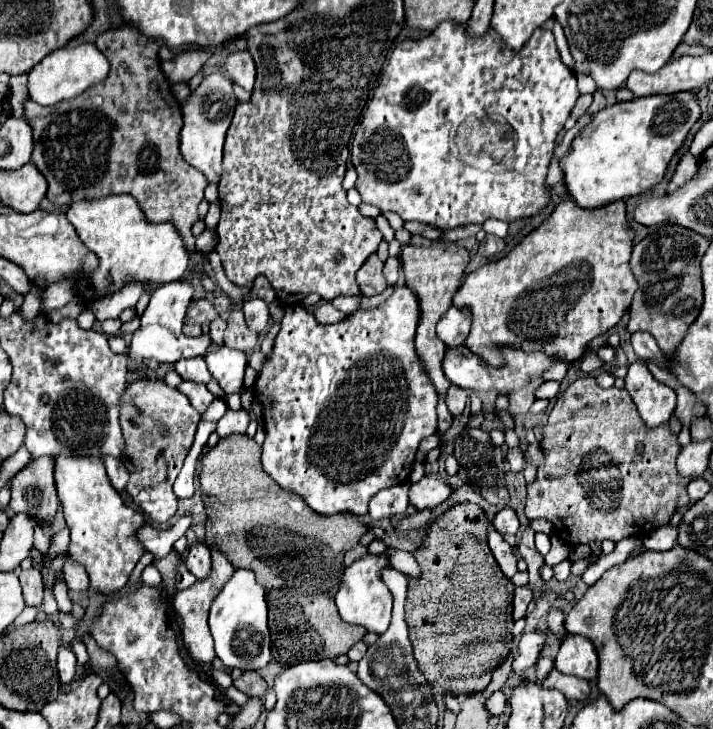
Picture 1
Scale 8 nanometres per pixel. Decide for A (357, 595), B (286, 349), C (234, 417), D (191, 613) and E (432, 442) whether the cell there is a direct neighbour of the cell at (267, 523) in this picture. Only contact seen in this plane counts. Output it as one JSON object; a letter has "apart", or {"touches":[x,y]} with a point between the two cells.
{"A":{"touches":[337,607]},"B":{"touches":[296,494]},"C":{"touches":[233,434]},"D":{"touches":[224,553]},"E":"apart"}

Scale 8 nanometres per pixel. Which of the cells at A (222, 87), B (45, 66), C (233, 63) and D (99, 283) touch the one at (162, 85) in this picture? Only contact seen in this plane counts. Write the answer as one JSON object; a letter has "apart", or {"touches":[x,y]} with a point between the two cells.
{"A":{"touches":[181,152]},"B":{"touches":[85,89]},"C":"apart","D":{"touches":[143,214]}}

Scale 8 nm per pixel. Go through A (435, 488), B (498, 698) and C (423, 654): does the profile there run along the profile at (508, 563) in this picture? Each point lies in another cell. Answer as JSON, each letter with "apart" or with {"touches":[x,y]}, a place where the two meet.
{"A":"apart","B":"apart","C":{"touches":[493,555]}}

